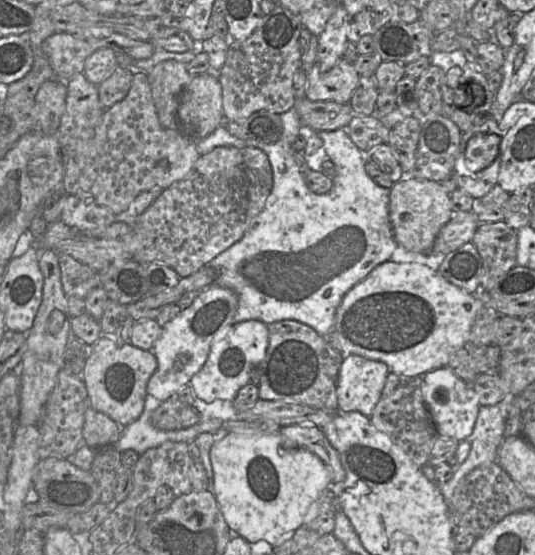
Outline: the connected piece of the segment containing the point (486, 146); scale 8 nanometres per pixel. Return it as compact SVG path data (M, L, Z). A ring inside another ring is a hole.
M495 133L473 134L465 149L465 163L472 172L488 167L497 157L500 149L501 136Z

